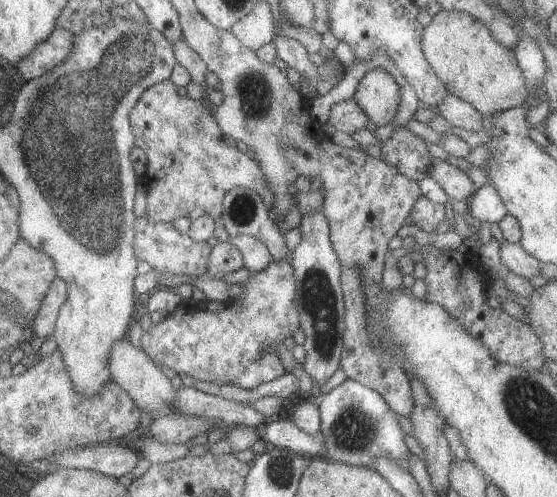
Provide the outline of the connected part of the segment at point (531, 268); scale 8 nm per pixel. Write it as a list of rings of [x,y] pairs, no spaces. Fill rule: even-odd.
[[[504,241],[499,246],[501,262],[517,276],[531,279],[541,275],[541,262],[530,256],[520,243],[510,244]]]

